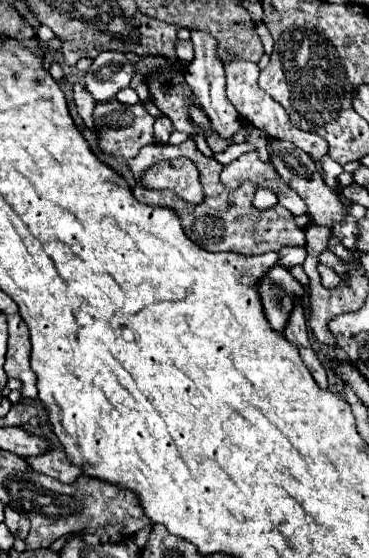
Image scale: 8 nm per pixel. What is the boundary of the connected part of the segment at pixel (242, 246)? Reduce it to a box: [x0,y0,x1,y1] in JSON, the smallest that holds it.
[128,141,306,255]

